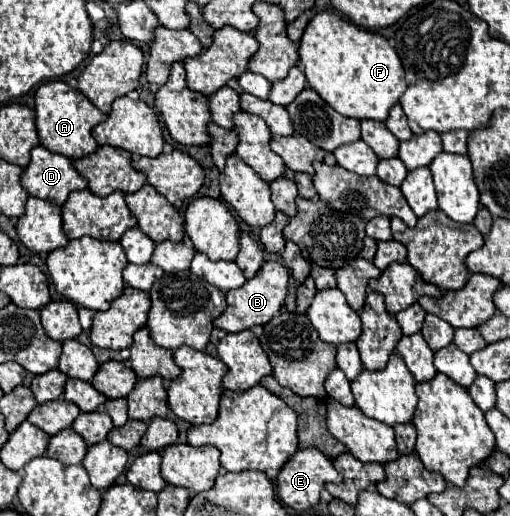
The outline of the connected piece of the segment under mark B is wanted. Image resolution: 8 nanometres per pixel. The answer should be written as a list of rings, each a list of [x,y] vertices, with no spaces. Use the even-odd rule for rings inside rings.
[[[277,261],[263,263],[263,267],[259,269],[259,273],[253,279],[249,279],[243,287],[227,293],[227,309],[219,319],[213,321],[213,325],[227,333],[239,333],[239,331],[251,329],[255,325],[269,323],[285,303],[287,285],[289,285],[289,271],[281,263],[277,263]]]

